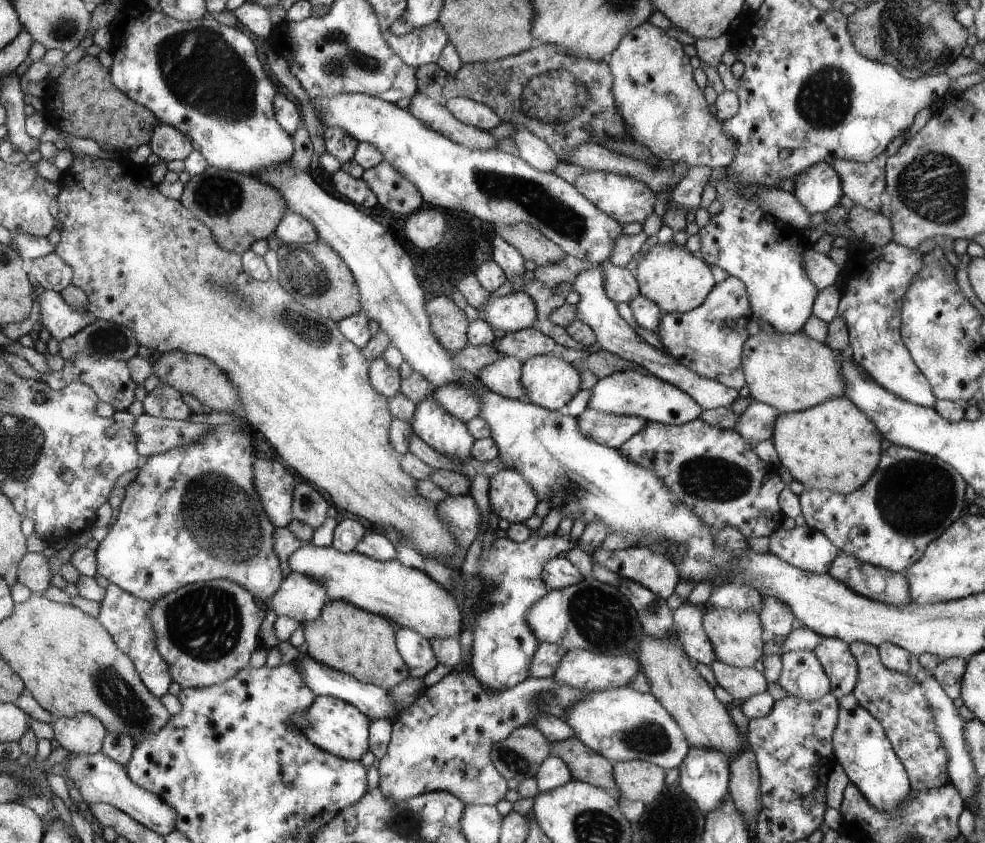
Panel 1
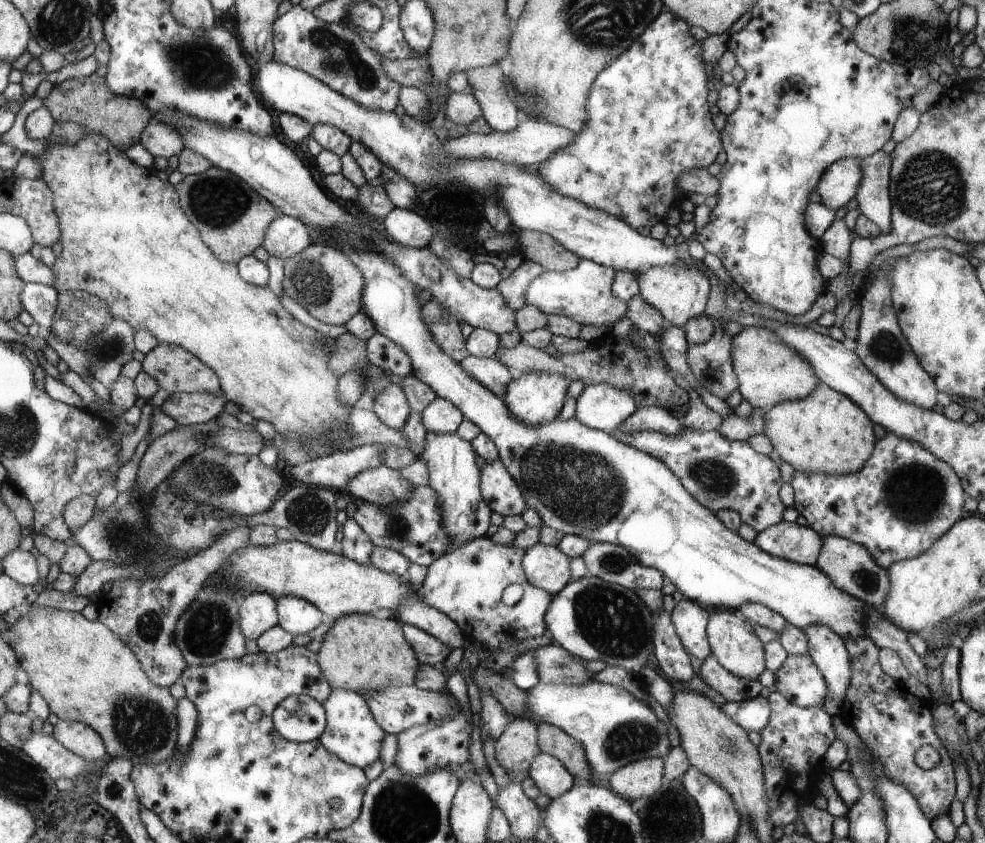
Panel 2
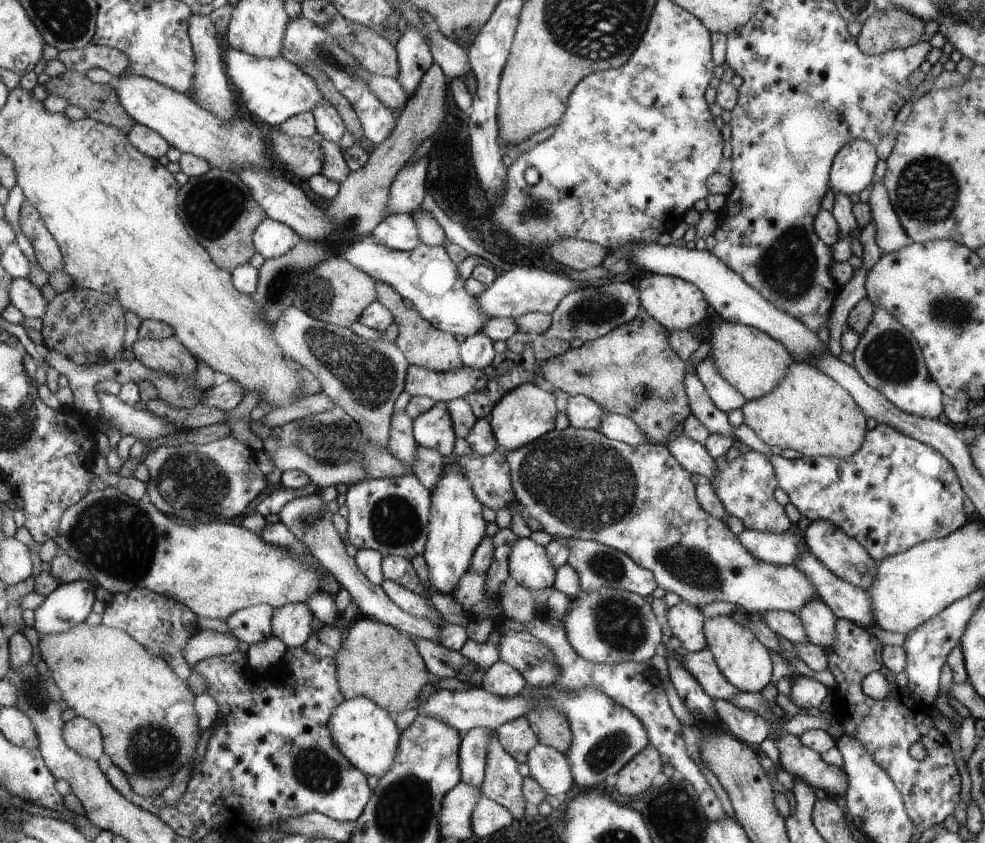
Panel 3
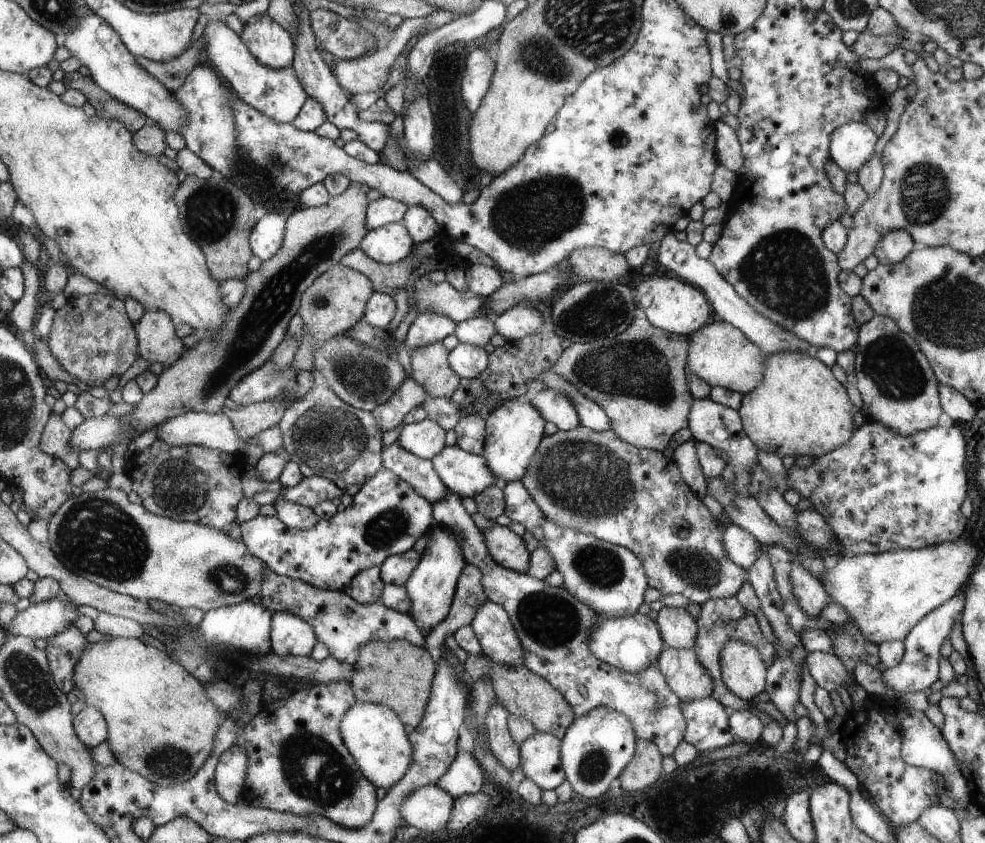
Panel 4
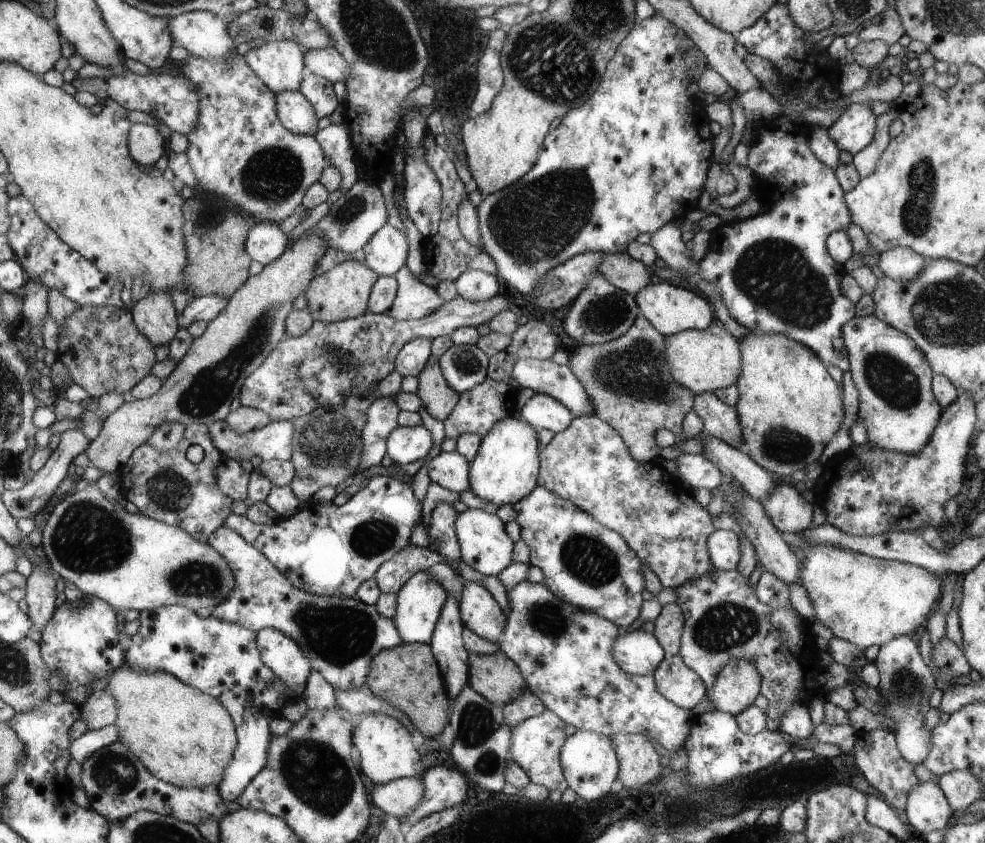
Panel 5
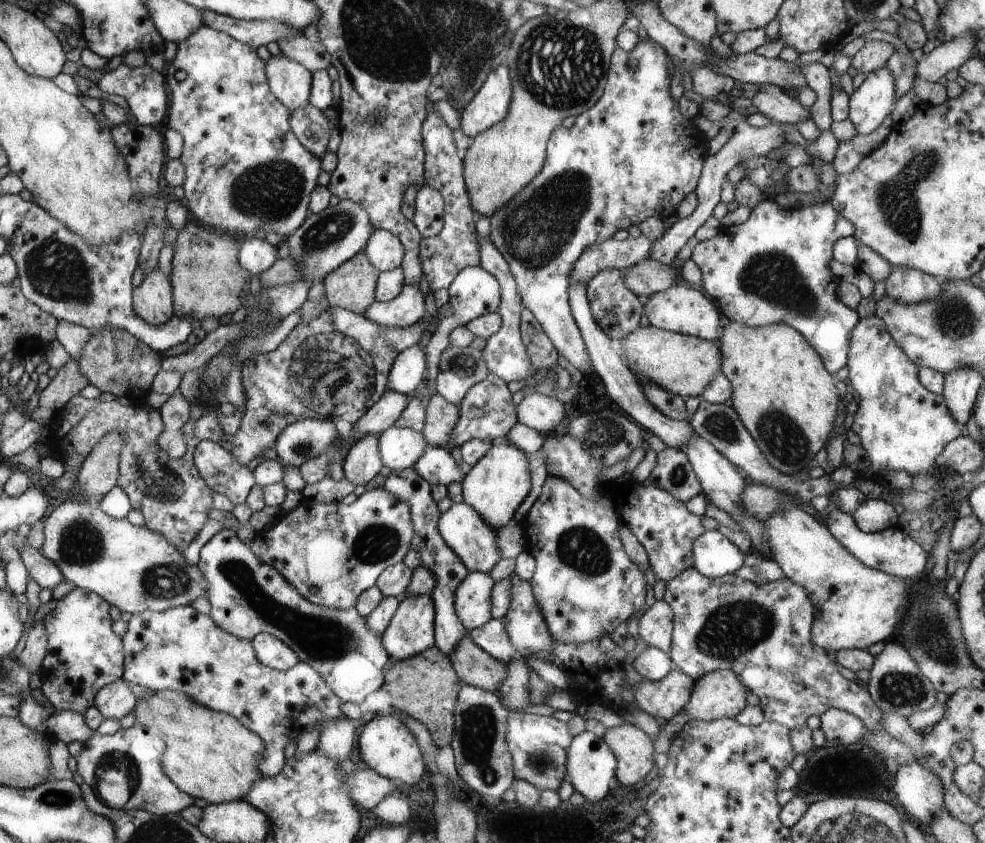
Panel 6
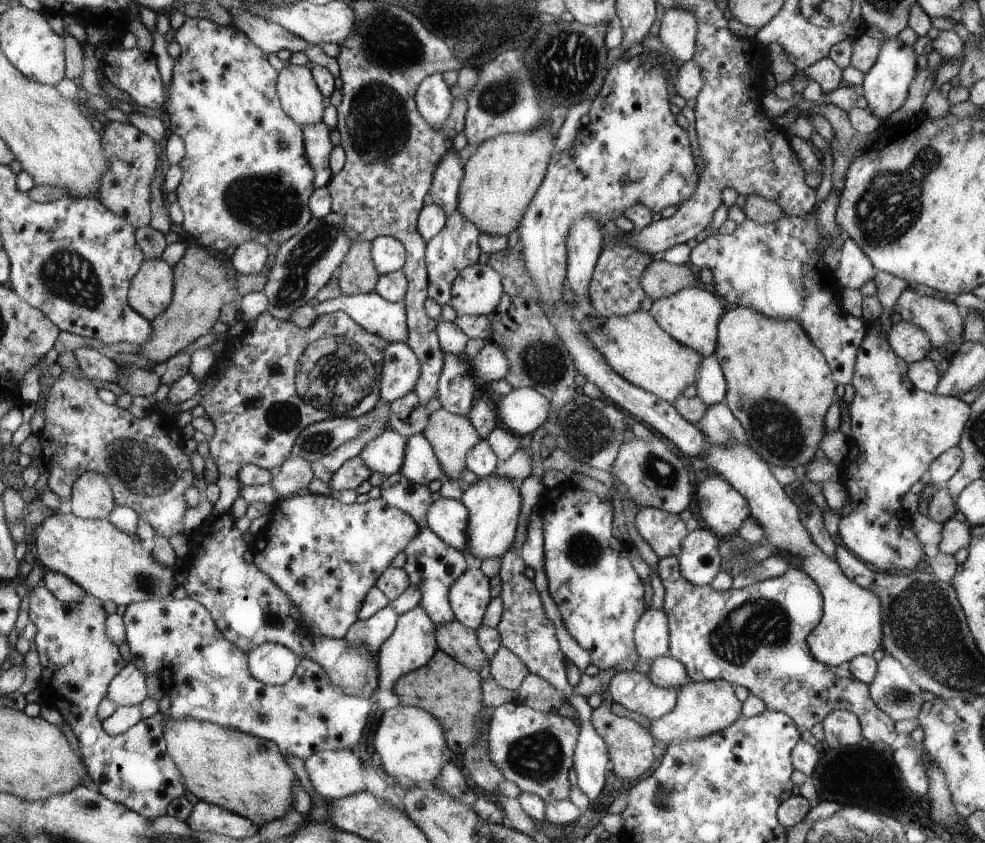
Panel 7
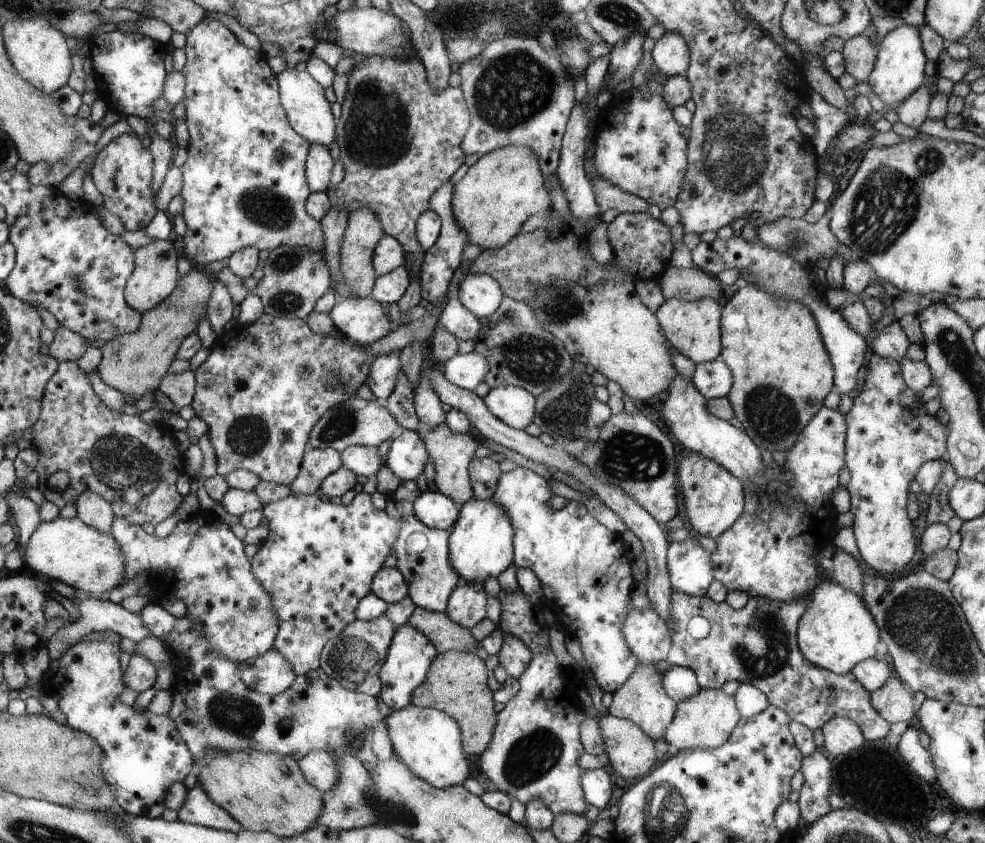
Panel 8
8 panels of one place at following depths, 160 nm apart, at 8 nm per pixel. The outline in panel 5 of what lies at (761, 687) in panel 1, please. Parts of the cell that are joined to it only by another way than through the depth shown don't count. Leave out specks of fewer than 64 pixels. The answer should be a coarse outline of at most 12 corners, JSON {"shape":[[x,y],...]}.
{"shape":[[680,653],[653,677],[666,701],[689,711],[708,695]]}

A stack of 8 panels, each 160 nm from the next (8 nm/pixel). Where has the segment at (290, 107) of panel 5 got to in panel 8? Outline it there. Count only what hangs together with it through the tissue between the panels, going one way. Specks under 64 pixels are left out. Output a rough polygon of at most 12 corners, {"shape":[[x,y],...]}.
{"shape":[[311,145],[305,175],[312,193],[330,187],[334,158]]}

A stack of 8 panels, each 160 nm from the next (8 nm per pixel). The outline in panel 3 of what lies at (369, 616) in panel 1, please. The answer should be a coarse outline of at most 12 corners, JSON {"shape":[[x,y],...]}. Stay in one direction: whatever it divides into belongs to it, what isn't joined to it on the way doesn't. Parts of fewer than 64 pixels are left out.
{"shape":[[361,615],[333,658],[346,699],[396,714],[434,678],[409,635]]}

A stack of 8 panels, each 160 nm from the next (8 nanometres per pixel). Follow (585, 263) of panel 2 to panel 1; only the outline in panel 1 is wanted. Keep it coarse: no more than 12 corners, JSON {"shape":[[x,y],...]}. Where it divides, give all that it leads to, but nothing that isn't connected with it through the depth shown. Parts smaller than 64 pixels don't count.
{"shape":[[604,268],[567,285],[597,344],[685,391],[705,410],[739,392],[688,370],[636,335],[606,296]]}

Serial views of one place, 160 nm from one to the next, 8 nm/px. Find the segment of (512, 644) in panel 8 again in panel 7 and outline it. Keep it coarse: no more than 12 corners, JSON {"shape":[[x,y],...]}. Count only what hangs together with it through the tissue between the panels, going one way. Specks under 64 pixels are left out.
{"shape":[[508,648],[489,660],[491,678],[516,691],[530,672]]}

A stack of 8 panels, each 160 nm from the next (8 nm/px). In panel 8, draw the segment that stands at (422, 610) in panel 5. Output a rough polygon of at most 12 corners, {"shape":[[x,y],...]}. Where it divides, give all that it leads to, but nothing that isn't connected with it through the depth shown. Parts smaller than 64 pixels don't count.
{"shape":[[410,624],[395,630],[379,671],[394,711],[413,704],[438,656]]}

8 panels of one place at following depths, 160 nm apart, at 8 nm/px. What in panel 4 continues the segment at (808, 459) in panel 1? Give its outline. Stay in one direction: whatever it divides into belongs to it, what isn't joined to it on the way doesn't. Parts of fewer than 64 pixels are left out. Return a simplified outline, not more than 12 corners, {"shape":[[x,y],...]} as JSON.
{"shape":[[774,353],[738,410],[756,447],[821,457],[854,406],[814,354]]}

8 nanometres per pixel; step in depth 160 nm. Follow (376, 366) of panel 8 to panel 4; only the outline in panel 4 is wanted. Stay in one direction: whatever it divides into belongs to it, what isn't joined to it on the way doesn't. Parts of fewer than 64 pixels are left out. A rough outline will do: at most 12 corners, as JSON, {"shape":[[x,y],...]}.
{"shape":[[418,313],[406,335],[412,349],[442,341],[457,329],[449,316]]}

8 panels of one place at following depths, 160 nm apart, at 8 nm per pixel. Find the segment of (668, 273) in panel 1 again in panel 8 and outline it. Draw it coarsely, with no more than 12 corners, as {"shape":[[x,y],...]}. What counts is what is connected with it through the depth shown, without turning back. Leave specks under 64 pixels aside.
{"shape":[[665,300],[662,332],[696,365],[721,358],[720,306]]}

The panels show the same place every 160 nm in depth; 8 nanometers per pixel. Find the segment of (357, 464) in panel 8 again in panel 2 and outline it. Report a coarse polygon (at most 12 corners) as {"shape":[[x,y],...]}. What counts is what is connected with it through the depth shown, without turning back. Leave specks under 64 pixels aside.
{"shape":[[438,396],[421,412],[425,429],[457,432],[465,419]]}

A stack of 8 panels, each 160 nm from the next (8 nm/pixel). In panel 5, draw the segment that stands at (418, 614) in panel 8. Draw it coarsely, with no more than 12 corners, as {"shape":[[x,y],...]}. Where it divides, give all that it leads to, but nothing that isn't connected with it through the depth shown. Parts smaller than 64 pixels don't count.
{"shape":[[500,649],[469,653],[470,686],[501,709],[529,688]]}

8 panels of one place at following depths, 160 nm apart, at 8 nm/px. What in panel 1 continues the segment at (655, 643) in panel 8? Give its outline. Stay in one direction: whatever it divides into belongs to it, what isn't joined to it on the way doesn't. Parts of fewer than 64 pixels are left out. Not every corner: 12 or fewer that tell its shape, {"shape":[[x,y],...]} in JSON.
{"shape":[[685,601],[673,612],[674,629],[693,663],[717,656],[703,613]]}

